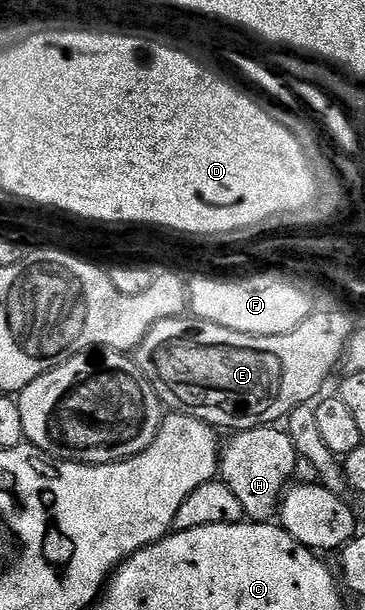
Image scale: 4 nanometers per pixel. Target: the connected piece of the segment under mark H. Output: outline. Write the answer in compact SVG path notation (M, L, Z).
M280 426L251 428L245 432L236 430L229 436L232 437L220 449L219 479L230 486L230 490L234 490L249 521L257 524L275 521L296 475L296 464L301 458L294 442Z

